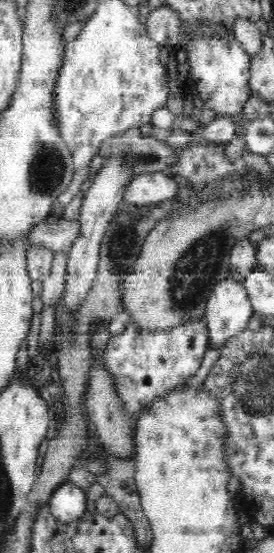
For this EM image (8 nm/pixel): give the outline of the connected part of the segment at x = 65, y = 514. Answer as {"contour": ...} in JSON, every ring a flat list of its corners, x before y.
{"contour":[[66,481,55,489,47,503,53,517,66,524,84,515,86,500,87,495,82,488]]}

